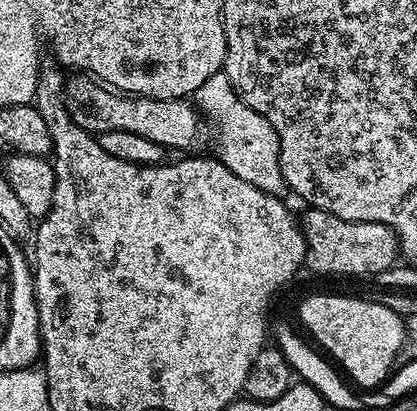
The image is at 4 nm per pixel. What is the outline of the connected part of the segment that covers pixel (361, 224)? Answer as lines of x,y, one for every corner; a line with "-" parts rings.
313,207
305,210
306,214
301,214
300,224
302,233
306,237
306,260
305,268
311,269
314,273
331,273
334,277
370,277
373,273
385,274
395,268
399,260
400,250
398,248
398,237
388,226
371,221
349,221
340,219
323,209

